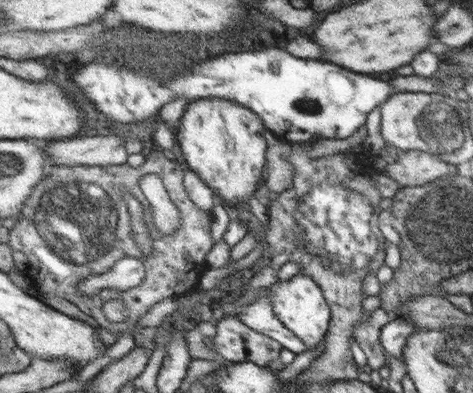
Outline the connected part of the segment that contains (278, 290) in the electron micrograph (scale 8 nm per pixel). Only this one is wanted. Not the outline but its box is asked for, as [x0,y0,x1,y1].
[269,273,331,349]

